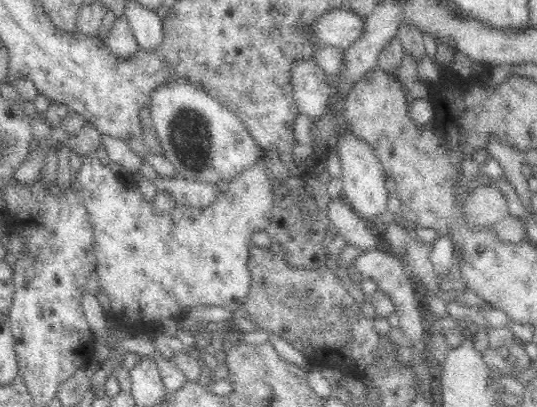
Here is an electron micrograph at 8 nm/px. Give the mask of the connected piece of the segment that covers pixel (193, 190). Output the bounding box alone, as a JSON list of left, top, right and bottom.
[154,177,221,210]

